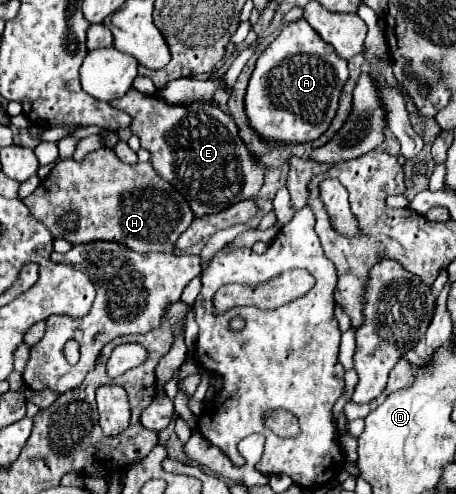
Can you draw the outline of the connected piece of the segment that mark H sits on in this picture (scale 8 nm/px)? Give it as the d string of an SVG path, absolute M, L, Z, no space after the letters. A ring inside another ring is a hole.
M101 148L85 156L83 162L75 162L73 158L55 164L49 178L41 180L41 184L35 188L31 196L27 196L25 206L29 212L51 232L53 238L63 238L71 244L85 244L85 242L115 242L123 244L129 250L135 250L139 254L147 252L173 252L175 242L179 236L189 228L193 222L193 212L187 204L187 200L159 174L153 170L149 162L137 162L137 164L125 164L121 162L113 150Z

